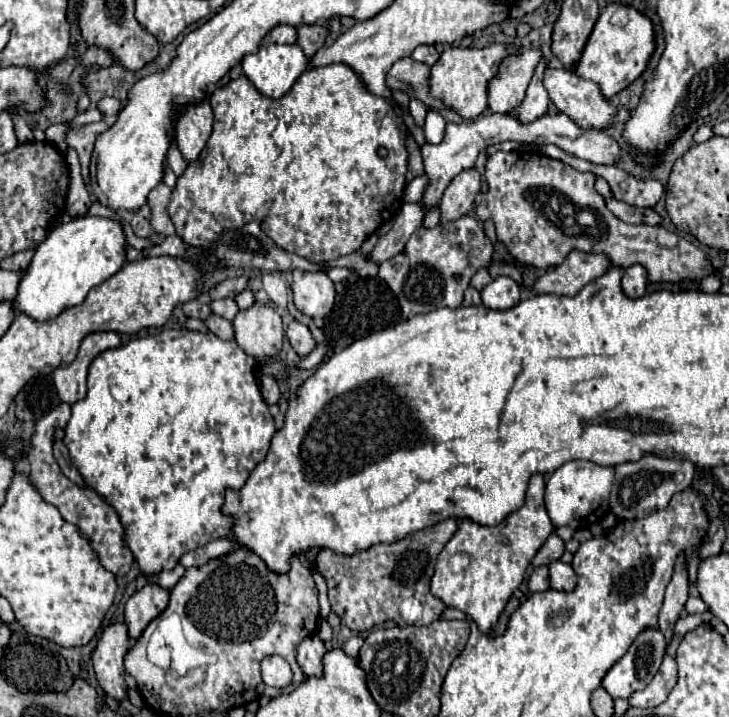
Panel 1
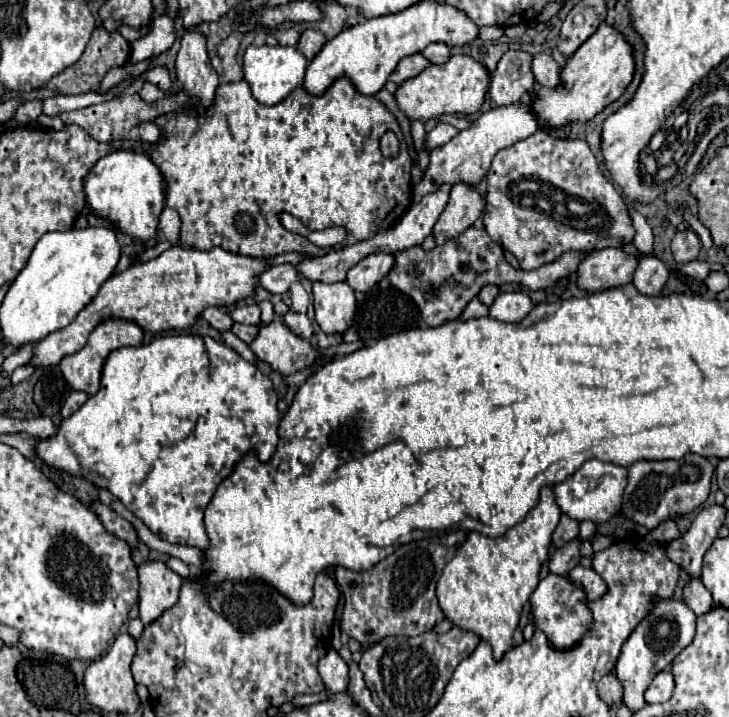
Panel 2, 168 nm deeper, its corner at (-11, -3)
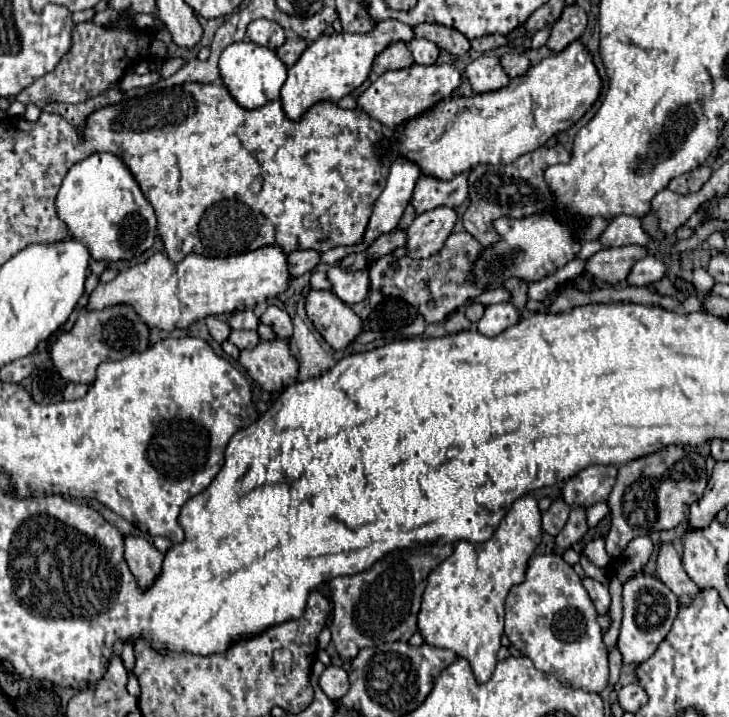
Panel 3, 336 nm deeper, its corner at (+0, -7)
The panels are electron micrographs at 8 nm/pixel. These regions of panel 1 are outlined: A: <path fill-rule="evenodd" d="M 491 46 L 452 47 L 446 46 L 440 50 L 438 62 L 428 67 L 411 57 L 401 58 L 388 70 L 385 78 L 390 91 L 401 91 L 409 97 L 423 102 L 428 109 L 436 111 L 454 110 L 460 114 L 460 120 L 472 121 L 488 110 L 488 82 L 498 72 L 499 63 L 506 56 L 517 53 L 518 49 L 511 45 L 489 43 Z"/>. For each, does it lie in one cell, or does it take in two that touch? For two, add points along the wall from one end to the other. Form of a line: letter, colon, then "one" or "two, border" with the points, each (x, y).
A: two, border (430, 67), (427, 75), (428, 92), (433, 97), (436, 97), (446, 110)

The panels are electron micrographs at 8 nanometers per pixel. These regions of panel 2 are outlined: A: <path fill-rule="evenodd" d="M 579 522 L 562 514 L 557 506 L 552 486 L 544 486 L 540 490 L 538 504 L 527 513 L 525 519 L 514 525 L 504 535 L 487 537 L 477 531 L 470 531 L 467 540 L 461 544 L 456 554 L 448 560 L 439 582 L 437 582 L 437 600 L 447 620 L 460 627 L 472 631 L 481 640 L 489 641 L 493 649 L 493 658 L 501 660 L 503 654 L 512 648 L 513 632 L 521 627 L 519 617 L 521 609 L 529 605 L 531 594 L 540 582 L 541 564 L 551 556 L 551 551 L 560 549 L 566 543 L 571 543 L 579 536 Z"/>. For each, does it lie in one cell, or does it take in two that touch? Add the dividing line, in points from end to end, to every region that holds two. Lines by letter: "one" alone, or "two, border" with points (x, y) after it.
A: two, border (561, 513), (551, 536), (551, 549)

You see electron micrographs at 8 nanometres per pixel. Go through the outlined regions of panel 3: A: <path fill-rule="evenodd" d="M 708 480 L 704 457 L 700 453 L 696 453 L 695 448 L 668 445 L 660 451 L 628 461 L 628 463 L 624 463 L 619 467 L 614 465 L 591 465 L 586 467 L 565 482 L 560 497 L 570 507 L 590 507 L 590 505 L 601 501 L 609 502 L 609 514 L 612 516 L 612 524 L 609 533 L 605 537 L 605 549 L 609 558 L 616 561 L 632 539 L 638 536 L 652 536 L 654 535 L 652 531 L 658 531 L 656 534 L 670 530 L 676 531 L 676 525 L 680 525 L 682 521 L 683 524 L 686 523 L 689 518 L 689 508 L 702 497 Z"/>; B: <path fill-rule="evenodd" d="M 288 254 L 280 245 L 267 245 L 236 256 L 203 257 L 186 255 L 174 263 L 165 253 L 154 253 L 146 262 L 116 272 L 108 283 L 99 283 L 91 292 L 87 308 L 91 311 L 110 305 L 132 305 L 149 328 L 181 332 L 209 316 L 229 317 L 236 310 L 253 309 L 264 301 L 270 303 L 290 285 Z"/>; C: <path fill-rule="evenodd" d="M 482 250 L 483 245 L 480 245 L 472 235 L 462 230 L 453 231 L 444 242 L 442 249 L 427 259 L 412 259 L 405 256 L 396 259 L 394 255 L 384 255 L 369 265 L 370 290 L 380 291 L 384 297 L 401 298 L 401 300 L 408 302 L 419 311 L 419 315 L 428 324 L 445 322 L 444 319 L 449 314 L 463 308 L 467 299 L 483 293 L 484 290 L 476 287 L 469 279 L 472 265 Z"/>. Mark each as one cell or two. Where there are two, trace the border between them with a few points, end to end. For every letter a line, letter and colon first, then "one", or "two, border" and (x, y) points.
A: two, border (618, 467), (615, 482), (607, 496), (608, 500)
B: one
C: one

